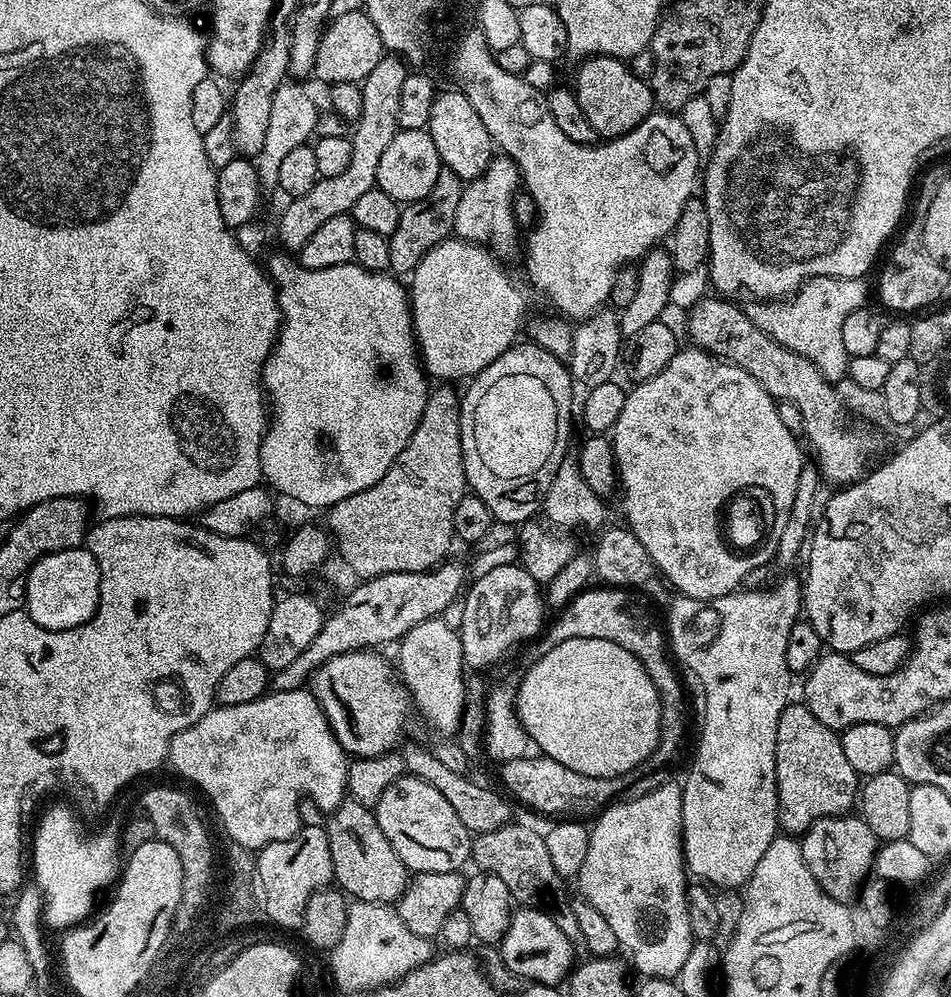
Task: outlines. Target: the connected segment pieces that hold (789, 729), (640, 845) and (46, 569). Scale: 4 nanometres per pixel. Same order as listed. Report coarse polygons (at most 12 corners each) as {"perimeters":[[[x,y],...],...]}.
{"perimeters":[[[803,702],[778,718],[779,827],[803,834],[858,800],[837,729]],[[679,783],[609,804],[579,895],[644,978],[694,943]],[[83,546],[28,571],[25,611],[43,629],[97,612],[101,568]]]}

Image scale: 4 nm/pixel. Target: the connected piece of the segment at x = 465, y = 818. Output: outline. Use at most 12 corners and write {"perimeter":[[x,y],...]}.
{"perimeter":[[431,747],[402,748],[405,773],[430,782],[469,834],[513,819],[494,789],[454,774]]}

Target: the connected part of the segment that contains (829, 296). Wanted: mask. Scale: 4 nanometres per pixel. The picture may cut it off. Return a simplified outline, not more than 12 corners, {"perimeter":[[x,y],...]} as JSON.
{"perimeter":[[816,276],[791,298],[748,302],[762,334],[827,380],[847,377],[842,342],[868,282]]}

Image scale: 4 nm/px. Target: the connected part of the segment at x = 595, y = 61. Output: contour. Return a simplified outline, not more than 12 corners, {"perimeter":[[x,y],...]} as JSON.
{"perimeter":[[613,56],[579,61],[574,91],[597,137],[654,111],[649,81]]}

